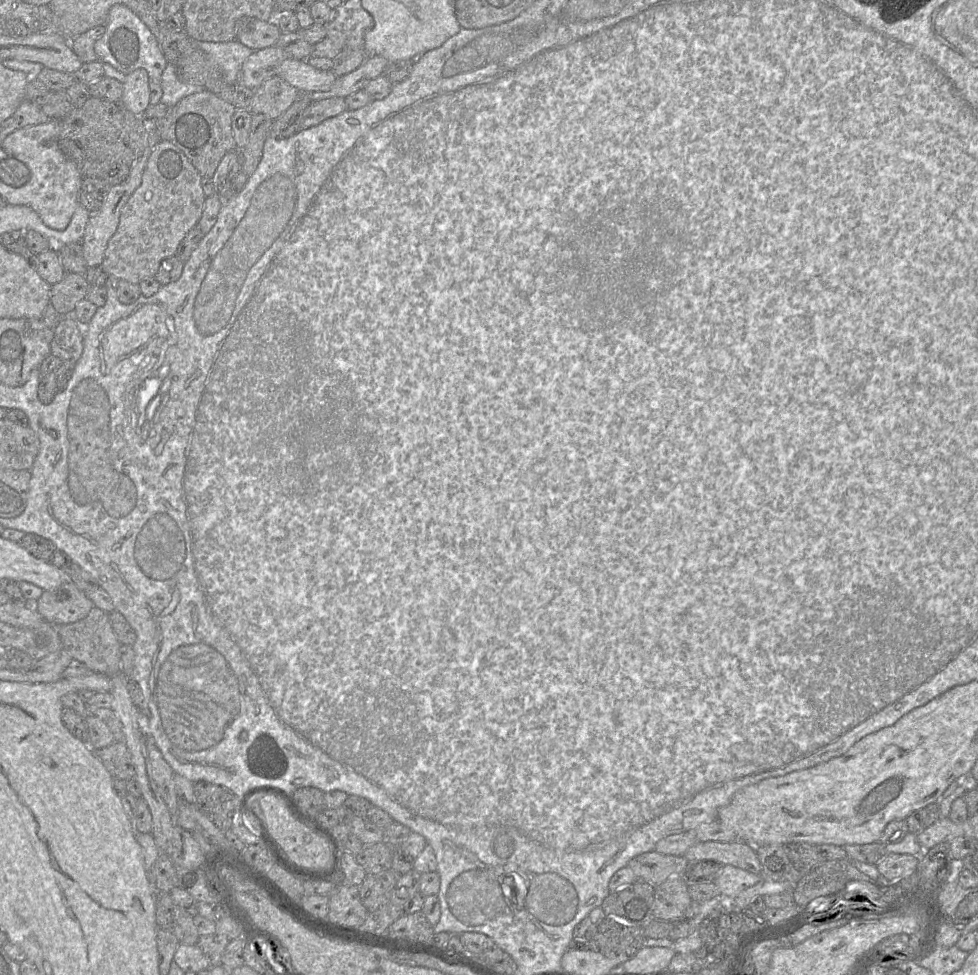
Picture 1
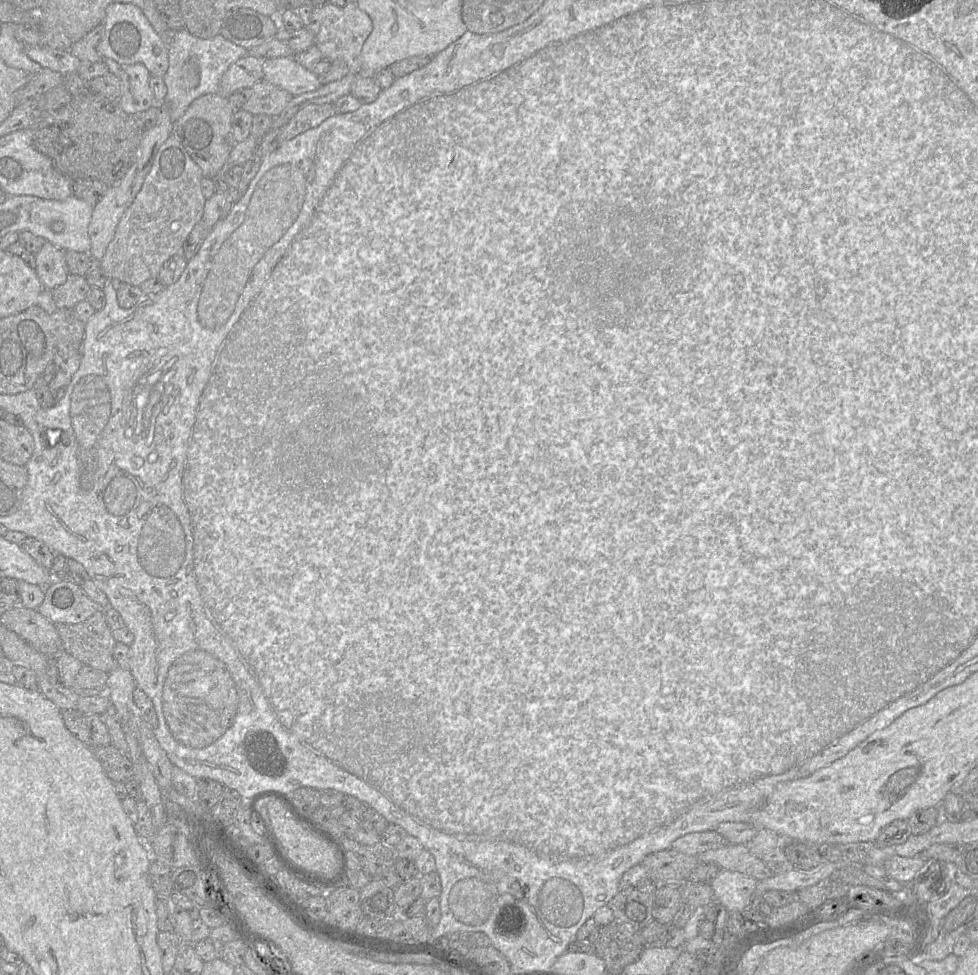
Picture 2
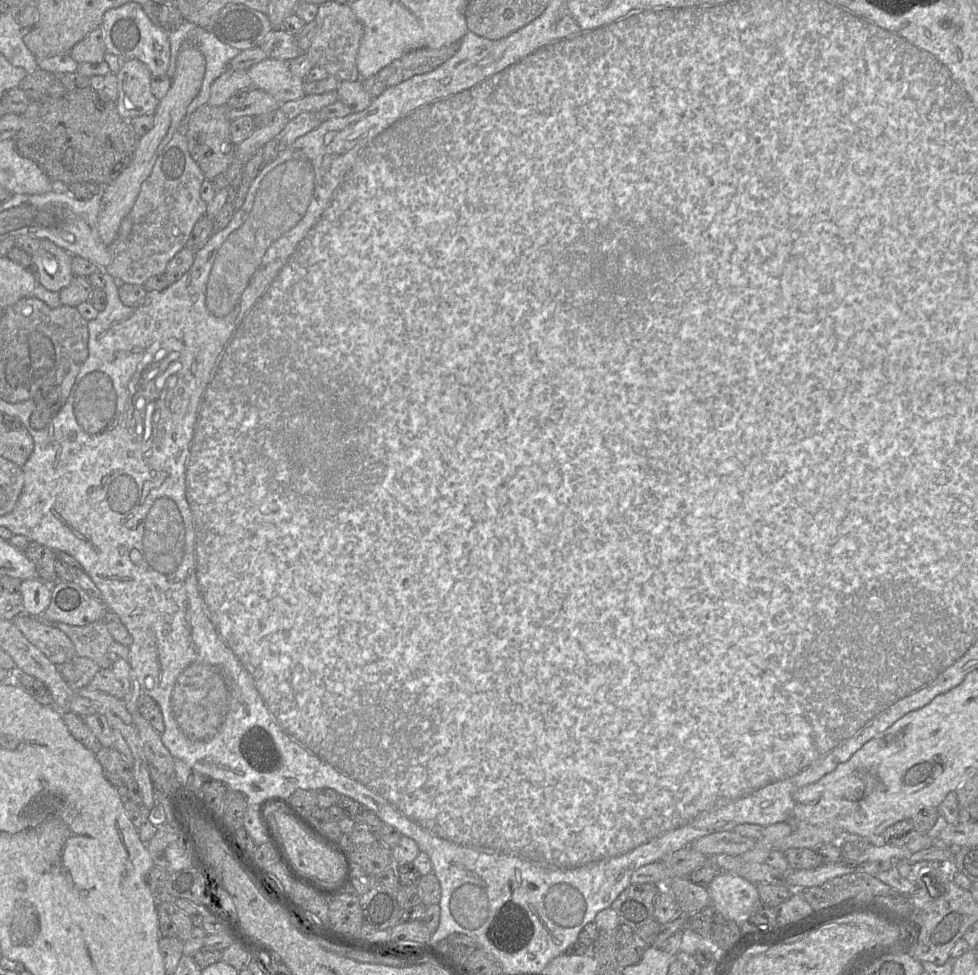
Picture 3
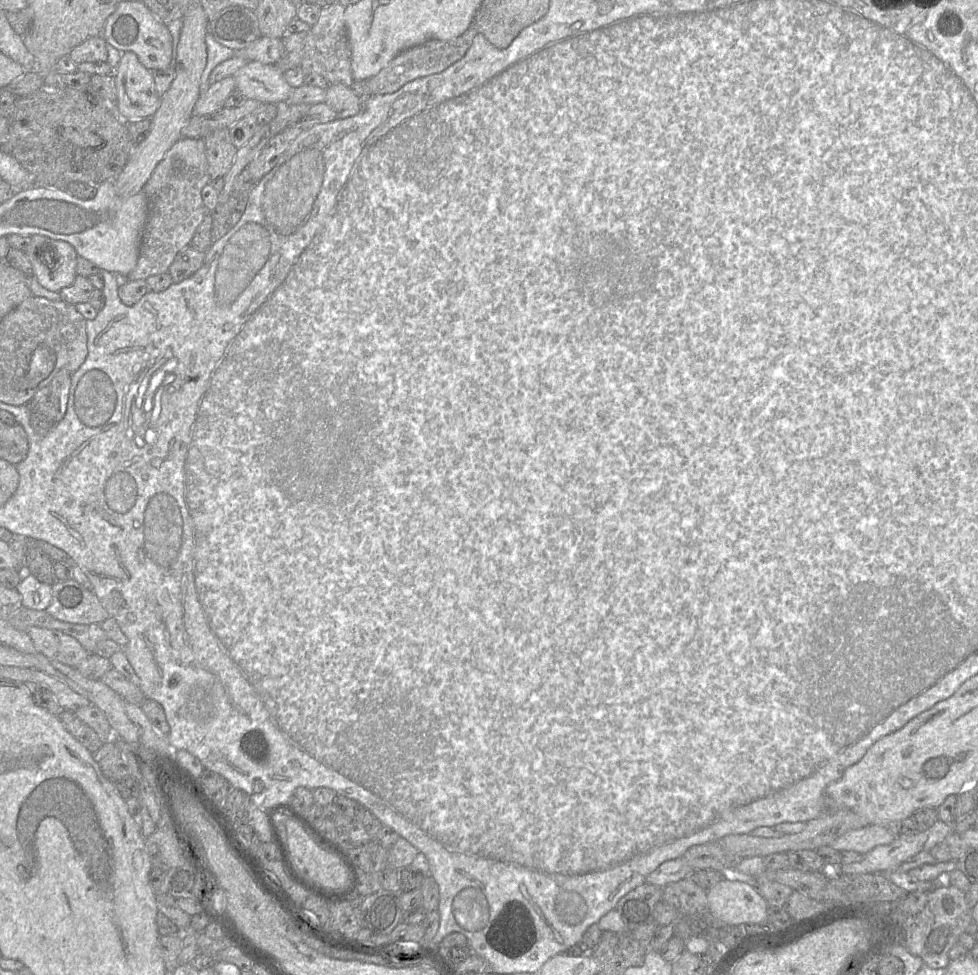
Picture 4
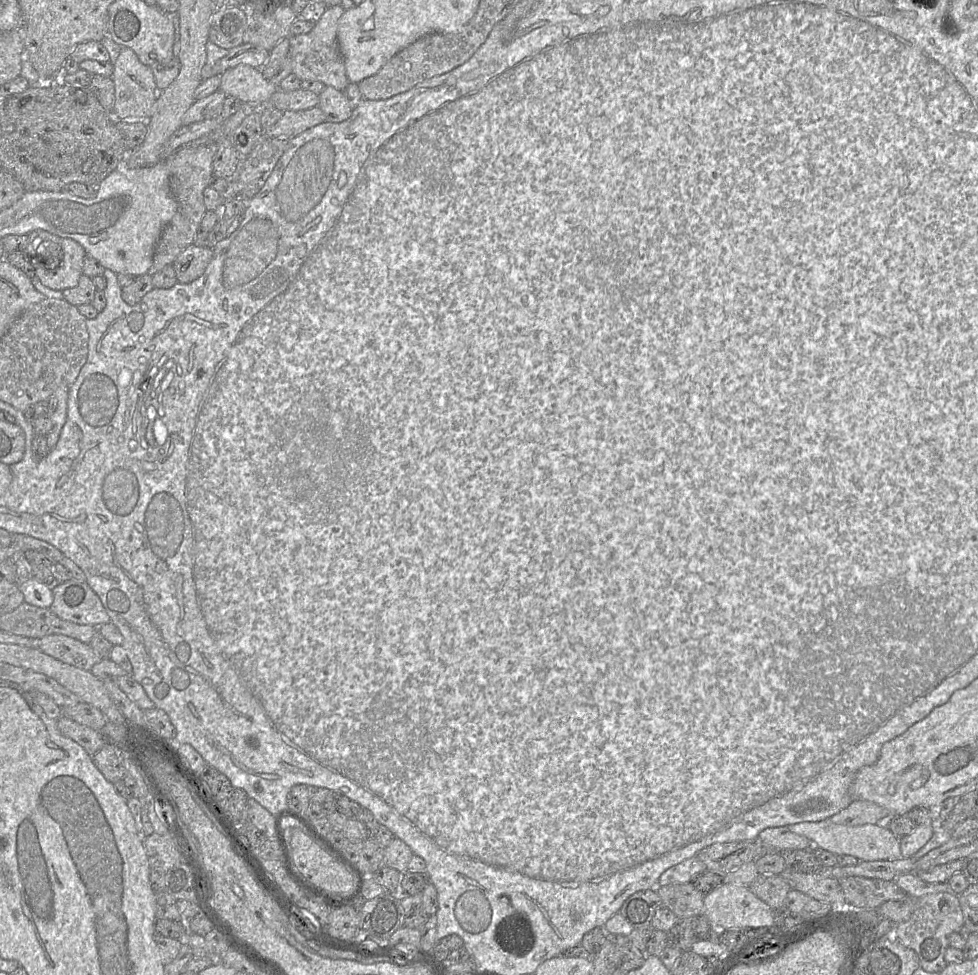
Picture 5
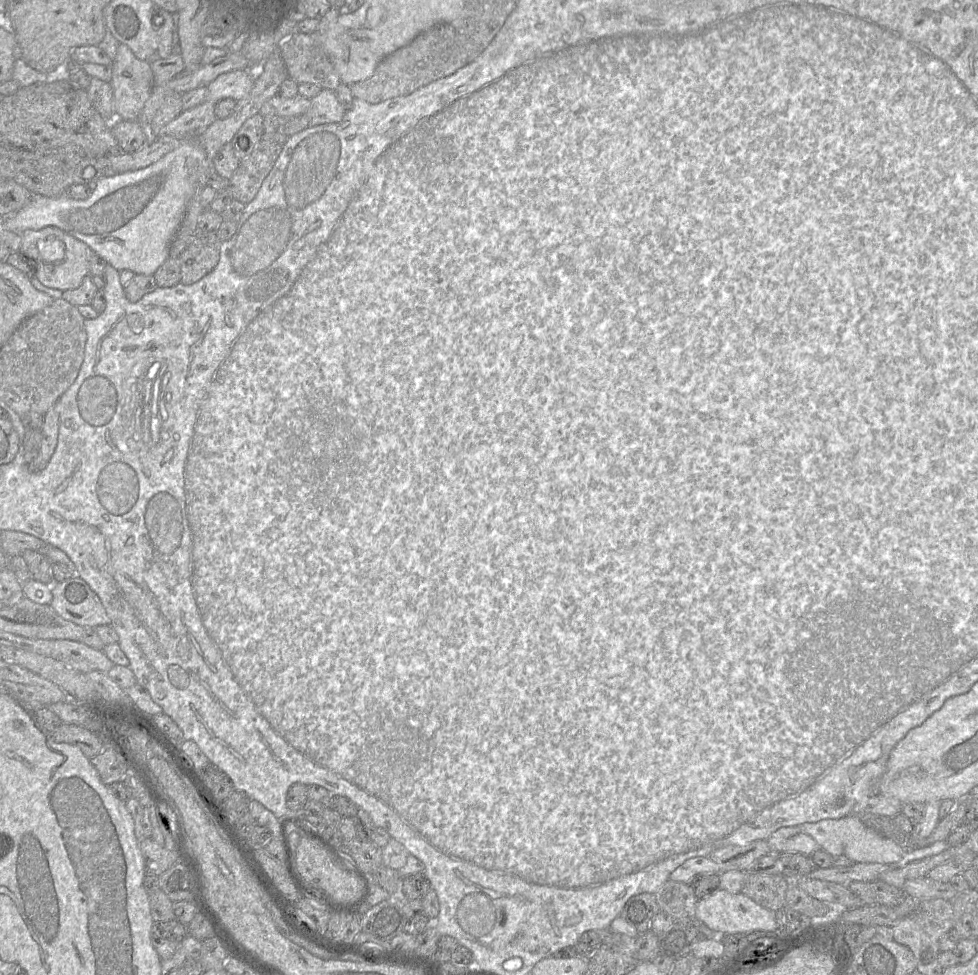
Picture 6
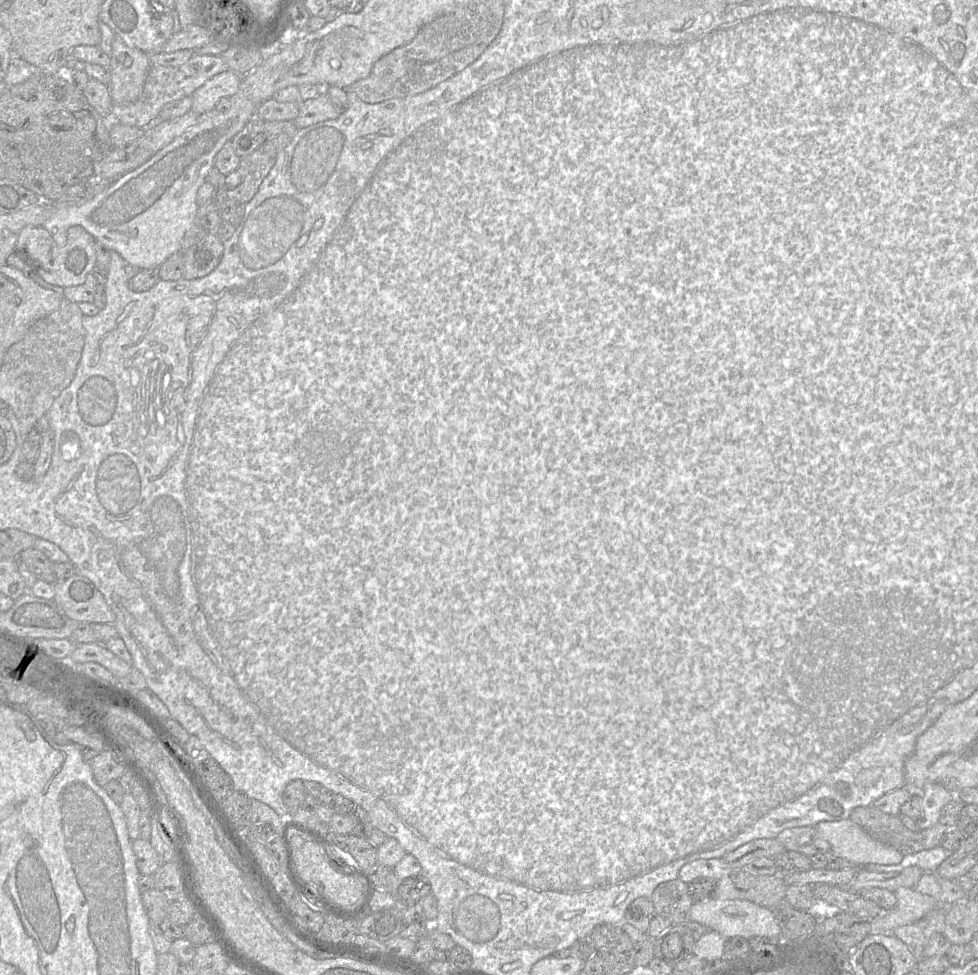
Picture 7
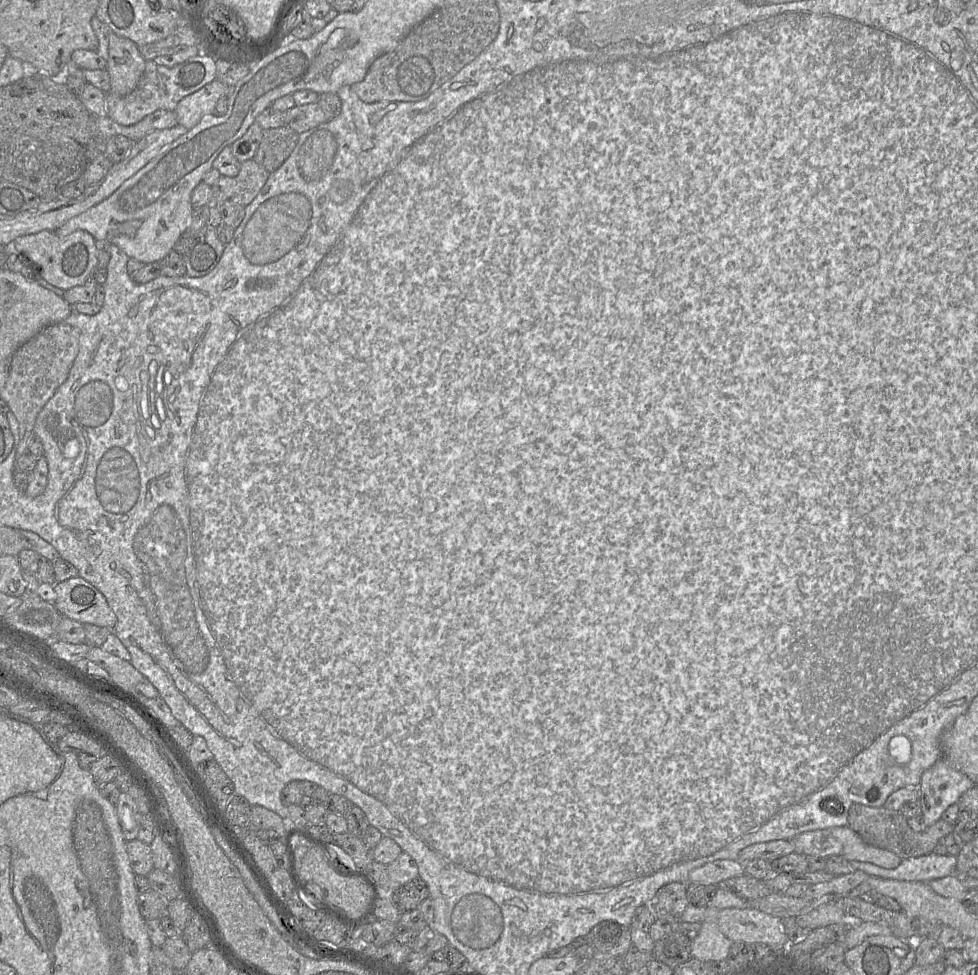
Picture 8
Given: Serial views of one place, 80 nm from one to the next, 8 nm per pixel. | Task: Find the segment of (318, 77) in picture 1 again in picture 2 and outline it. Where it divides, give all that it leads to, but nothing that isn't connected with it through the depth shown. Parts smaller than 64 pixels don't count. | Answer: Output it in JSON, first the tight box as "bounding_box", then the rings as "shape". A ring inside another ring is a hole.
{"bounding_box":[263,57,321,96],"shape":[[[275,57],[263,63],[263,79],[286,90],[292,96],[312,92],[321,87],[317,75],[301,66],[294,57]]]}

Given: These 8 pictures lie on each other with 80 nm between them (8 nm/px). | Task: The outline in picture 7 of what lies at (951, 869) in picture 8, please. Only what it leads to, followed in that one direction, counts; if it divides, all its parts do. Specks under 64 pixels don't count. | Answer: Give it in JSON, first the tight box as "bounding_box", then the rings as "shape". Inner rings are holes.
{"bounding_box":[861,845,952,873],"shape":[[[939,845],[928,850],[917,852],[915,854],[905,855],[899,864],[868,864],[861,868],[879,873],[892,873],[902,871],[903,869],[911,866],[917,866],[921,868],[924,873],[935,873],[939,865],[952,854],[952,851],[947,850]]]}

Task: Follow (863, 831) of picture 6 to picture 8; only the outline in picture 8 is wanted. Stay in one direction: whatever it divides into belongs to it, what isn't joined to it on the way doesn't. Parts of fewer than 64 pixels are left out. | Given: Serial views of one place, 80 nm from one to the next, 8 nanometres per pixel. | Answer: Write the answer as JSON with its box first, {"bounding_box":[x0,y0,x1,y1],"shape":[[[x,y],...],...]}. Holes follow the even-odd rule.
{"bounding_box":[824,826,902,869],"shape":[[[837,826],[837,827],[832,827],[829,829],[824,829],[824,830],[829,830],[831,835],[842,844],[842,854],[841,855],[849,862],[850,861],[868,862],[868,863],[877,865],[882,868],[891,869],[891,868],[896,868],[902,861],[902,859],[899,856],[897,856],[891,851],[877,848],[877,847],[867,844],[854,830],[852,830],[848,826]]]}

